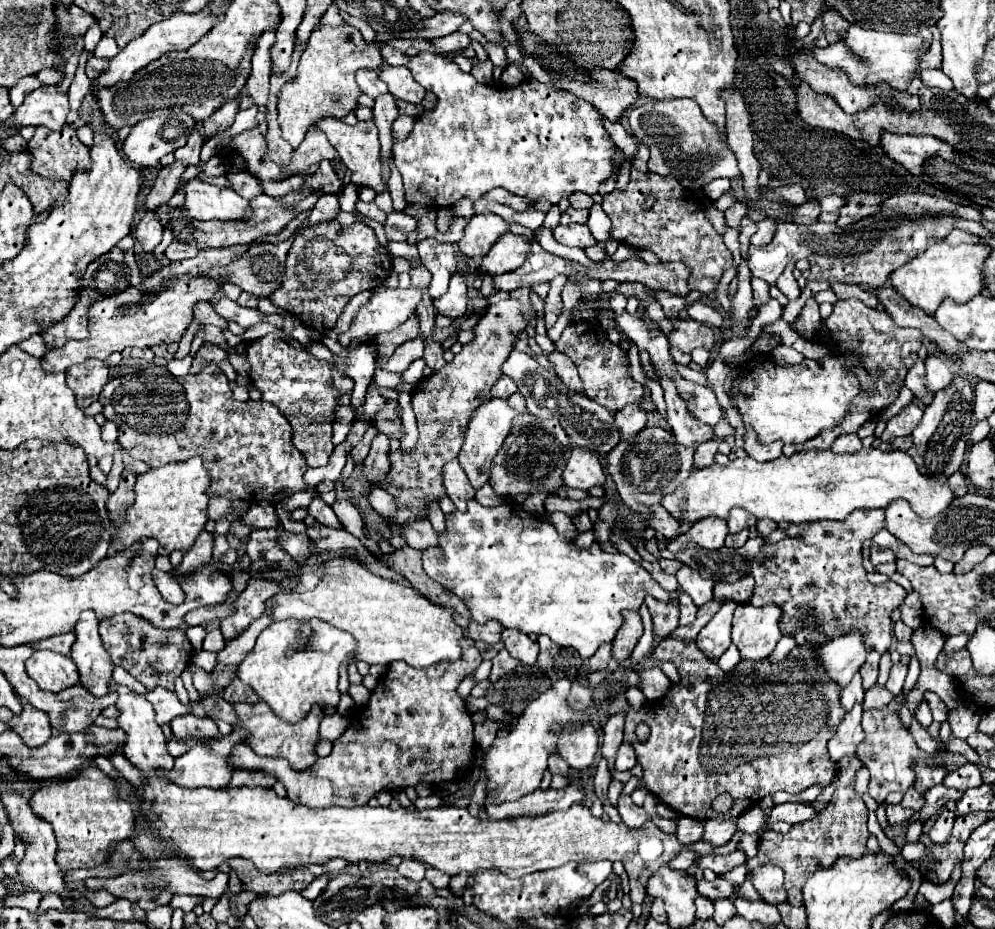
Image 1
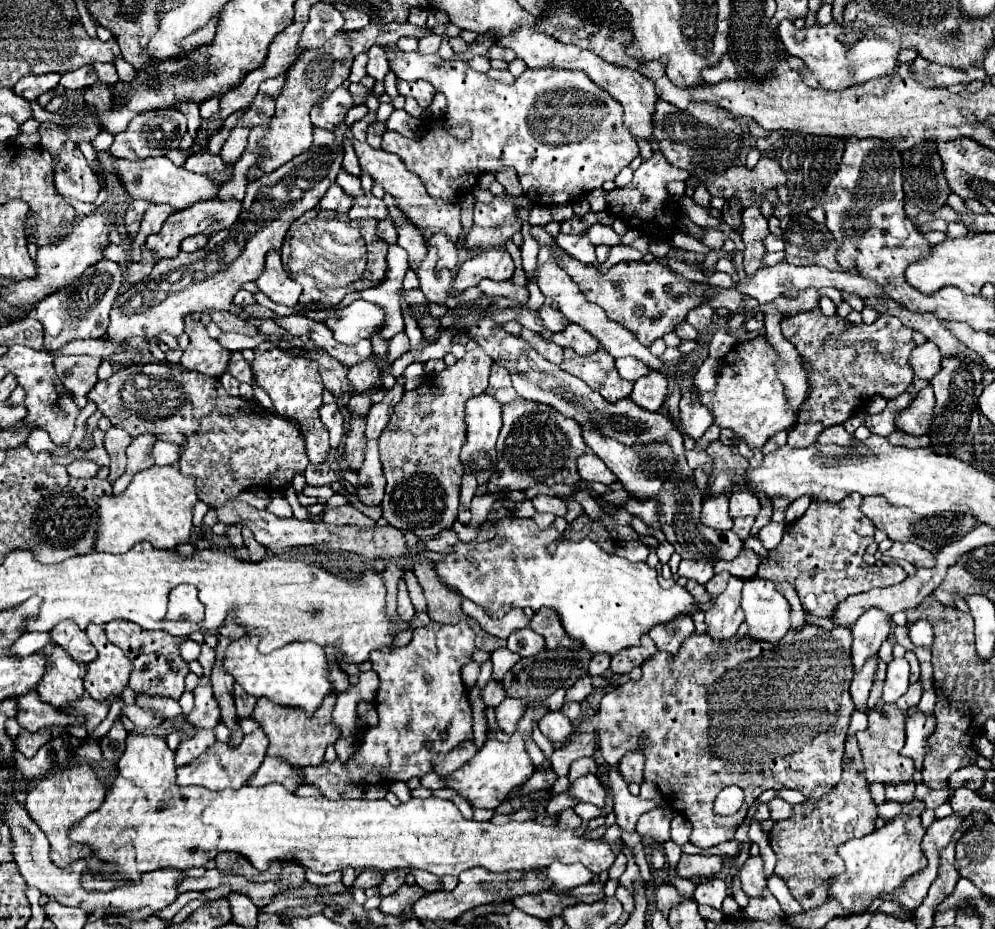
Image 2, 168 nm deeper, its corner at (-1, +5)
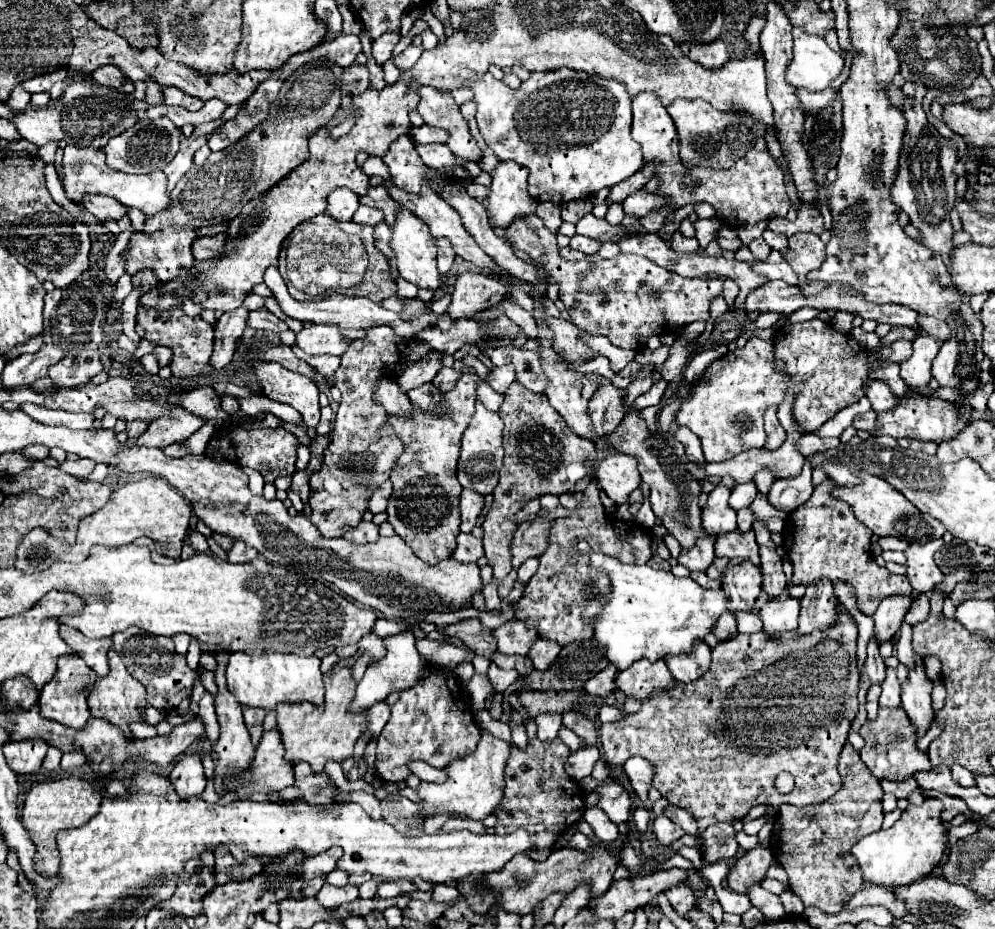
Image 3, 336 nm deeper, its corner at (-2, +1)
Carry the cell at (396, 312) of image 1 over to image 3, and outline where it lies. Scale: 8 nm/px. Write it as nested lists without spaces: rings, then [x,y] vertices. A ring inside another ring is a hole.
[[[312,324],[296,334],[296,346],[300,346],[306,354],[342,356],[348,348],[348,340],[342,338],[338,326]]]

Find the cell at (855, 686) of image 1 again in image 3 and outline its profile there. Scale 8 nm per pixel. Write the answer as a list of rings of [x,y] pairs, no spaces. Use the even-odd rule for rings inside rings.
[[[870,638],[868,642],[868,658],[866,658],[866,676],[872,684],[882,684],[884,680],[884,660],[878,652],[878,642],[874,638]]]

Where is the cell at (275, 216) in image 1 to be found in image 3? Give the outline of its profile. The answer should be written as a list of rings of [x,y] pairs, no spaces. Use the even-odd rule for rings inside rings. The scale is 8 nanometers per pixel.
[[[164,228],[154,234],[132,234],[128,248],[122,252],[122,258],[126,260],[126,272],[136,274],[142,268],[150,268],[162,282],[186,278],[190,266],[194,264],[194,256],[186,256],[186,252],[190,252],[194,236],[196,236],[194,228],[184,228],[184,230]]]

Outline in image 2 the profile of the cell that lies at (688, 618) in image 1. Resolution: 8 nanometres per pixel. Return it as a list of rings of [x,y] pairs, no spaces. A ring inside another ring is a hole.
[[[689,580],[685,588],[687,588],[687,592],[697,600],[697,604],[705,604],[705,602],[709,602],[709,600],[711,600],[711,598],[709,598],[709,594],[707,594],[707,590],[705,590],[705,586],[701,586],[701,584],[693,582],[693,580]]]

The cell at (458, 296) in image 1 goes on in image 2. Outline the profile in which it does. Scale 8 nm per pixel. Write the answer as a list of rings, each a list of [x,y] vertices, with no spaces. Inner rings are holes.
[[[429,248],[427,258],[421,262],[419,270],[417,270],[417,278],[419,278],[419,288],[425,294],[425,298],[429,302],[435,304],[445,304],[449,296],[453,296],[453,276],[449,270],[441,270],[439,274],[433,272],[433,266],[437,262],[435,256],[435,248]]]

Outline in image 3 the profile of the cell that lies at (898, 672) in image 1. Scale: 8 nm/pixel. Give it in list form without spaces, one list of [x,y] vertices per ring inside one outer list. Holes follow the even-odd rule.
[[[886,668],[886,680],[882,682],[880,706],[900,706],[900,682],[896,678],[896,670]]]

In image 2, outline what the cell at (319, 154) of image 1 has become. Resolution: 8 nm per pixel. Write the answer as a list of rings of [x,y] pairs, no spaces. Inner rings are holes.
[[[339,86],[323,102],[319,102],[311,108],[311,122],[317,128],[333,130],[333,122],[339,122],[351,106],[353,106],[353,98],[351,98],[349,90]]]

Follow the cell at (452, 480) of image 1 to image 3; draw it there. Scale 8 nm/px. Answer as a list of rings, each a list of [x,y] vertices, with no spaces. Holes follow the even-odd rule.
[[[462,490],[460,498],[460,510],[462,510],[462,532],[472,532],[476,526],[476,520],[484,508],[484,498],[474,490]]]

